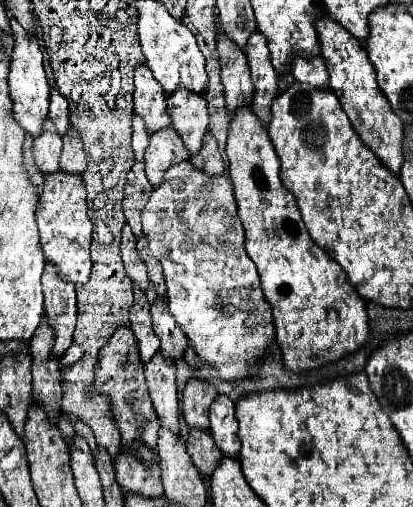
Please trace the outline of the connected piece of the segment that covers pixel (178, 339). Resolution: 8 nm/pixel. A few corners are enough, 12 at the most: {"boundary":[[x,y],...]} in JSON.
{"boundary":[[162,298],[150,308],[160,352],[176,362],[188,340]]}

